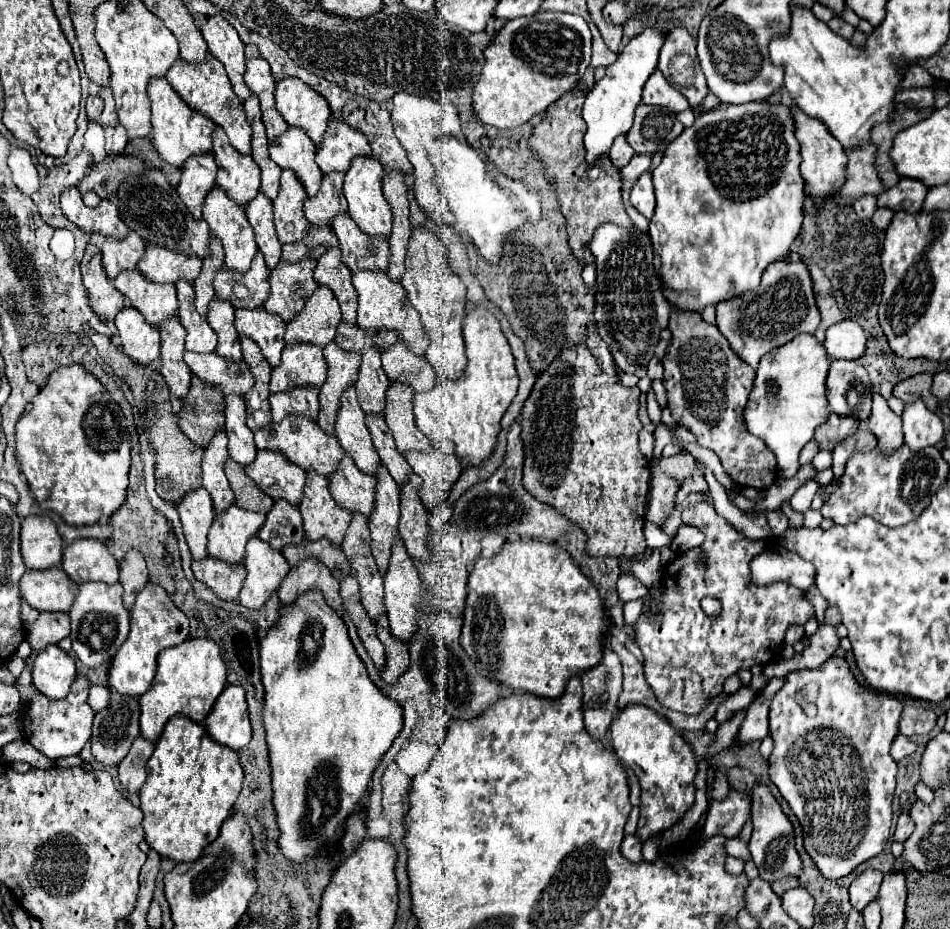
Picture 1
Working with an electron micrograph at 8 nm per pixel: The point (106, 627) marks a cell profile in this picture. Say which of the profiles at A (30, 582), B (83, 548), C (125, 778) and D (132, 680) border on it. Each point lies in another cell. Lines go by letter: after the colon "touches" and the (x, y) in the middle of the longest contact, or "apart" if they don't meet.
A: touches (74, 597)
B: touches (99, 581)
C: apart
D: touches (125, 639)

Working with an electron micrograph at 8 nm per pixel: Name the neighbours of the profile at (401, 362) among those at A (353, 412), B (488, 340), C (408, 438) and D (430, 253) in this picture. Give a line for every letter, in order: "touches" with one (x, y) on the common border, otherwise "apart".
A: apart
B: touches (428, 390)
C: touches (404, 384)
D: touches (431, 367)

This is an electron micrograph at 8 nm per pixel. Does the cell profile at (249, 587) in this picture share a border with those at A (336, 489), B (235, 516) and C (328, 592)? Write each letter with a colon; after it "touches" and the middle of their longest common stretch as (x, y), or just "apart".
A: apart
B: touches (245, 548)
C: touches (282, 580)

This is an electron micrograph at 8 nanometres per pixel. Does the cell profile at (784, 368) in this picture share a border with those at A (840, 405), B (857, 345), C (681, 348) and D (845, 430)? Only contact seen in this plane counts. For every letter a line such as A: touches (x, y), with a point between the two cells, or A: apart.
A: touches (825, 387)
B: touches (826, 351)
C: touches (757, 435)
D: touches (820, 425)

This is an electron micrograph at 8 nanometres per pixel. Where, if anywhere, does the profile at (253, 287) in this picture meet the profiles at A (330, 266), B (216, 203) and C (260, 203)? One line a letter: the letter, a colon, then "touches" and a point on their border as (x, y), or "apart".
A: apart
B: touches (246, 270)
C: touches (263, 260)

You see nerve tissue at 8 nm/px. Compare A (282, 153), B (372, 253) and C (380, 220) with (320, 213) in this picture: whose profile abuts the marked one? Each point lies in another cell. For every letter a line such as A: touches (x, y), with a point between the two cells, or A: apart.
A: touches (319, 188)
B: touches (337, 216)
C: touches (344, 194)

